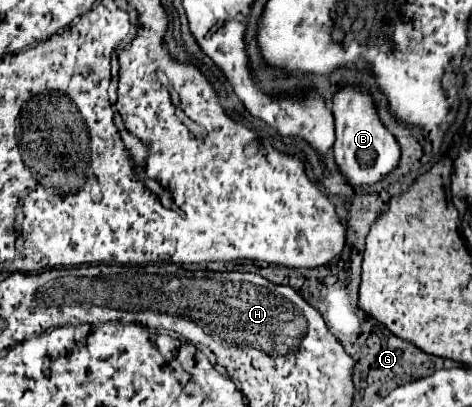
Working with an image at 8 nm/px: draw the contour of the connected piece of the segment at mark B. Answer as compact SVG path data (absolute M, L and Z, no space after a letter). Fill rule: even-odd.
M358 85L340 87L332 97L332 113L334 113L334 127L336 127L334 157L340 171L348 177L350 185L376 183L398 165L400 147L394 135L378 119L374 99L368 91L364 91Z

